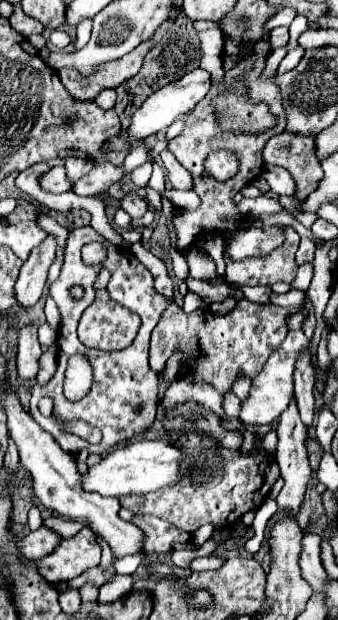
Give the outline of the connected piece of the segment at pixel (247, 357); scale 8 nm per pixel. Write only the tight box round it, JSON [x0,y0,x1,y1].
[150,299,300,395]

